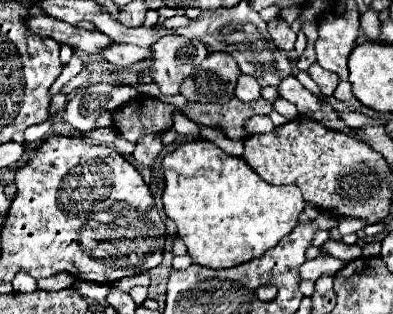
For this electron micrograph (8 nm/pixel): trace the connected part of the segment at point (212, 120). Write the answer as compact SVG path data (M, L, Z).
M232 99L224 105L218 103L190 103L182 109L188 119L198 125L208 127L222 127L226 137L242 139L244 137L244 121L252 115L268 115L272 111L272 103L258 99L254 103L242 103L240 99Z

